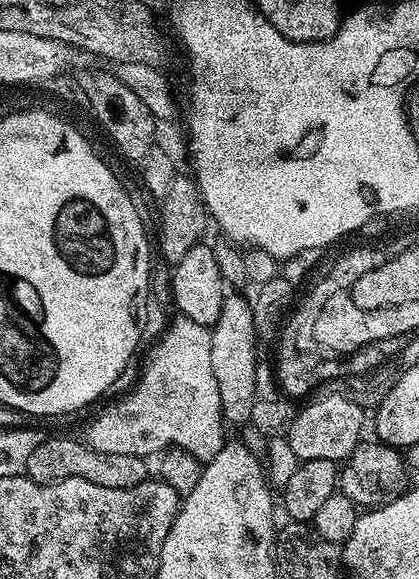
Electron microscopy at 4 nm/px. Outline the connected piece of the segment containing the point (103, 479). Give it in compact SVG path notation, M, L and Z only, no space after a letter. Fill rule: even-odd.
M57 435L54 439L42 438L39 445L29 453L24 474L36 483L58 483L61 479L79 477L83 481L91 481L95 485L103 485L107 489L127 489L150 478L151 471L140 455L127 453L99 453L88 442L77 439L64 439Z

